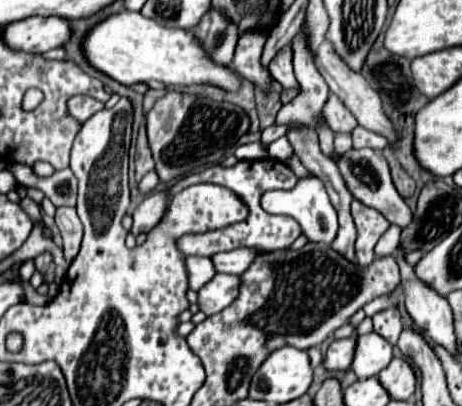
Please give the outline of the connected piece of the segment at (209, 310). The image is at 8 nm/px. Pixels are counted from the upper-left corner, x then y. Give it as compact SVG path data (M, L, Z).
M216 274L212 282L208 282L198 292L200 310L206 312L208 316L218 314L220 310L228 308L238 298L238 288L240 288L240 276Z

